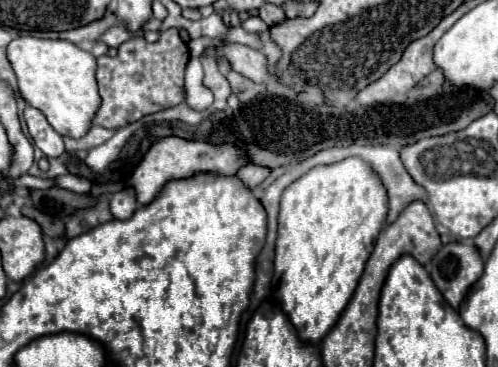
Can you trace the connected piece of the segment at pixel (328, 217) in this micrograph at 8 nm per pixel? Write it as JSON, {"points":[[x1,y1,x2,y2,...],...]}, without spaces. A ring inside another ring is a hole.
{"points":[[361,157,317,165,283,191,273,279,283,311,303,341,319,343,337,323,359,283,385,219,387,189]]}

